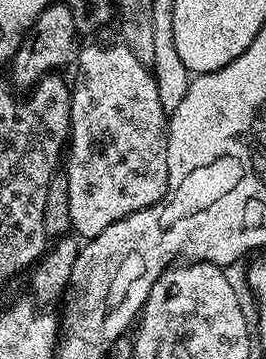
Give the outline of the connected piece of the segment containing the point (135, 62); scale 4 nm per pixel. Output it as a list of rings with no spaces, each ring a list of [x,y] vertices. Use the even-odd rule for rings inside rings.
[[[125,45],[118,47],[86,47],[77,52],[76,67],[78,63],[78,84],[72,87],[72,102],[70,104],[70,138],[68,150],[64,155],[64,170],[68,177],[68,213],[70,214],[70,226],[75,236],[83,240],[94,239],[108,225],[136,213],[140,209],[148,209],[156,205],[166,195],[170,174],[168,173],[168,153],[166,152],[166,129],[168,126],[168,113],[160,105],[160,93],[156,93],[156,81],[151,68],[140,62],[136,53],[132,53]]]

